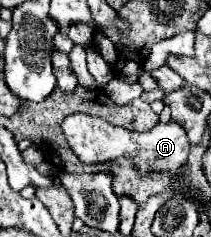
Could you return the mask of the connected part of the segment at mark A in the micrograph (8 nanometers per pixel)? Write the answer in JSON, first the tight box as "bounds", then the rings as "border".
{"bounds":[61,113,191,173],"border":[[[75,113],[75,115],[65,117],[61,127],[63,127],[63,135],[65,135],[69,147],[75,151],[75,155],[81,159],[81,163],[87,163],[87,165],[99,165],[105,161],[127,157],[143,173],[149,169],[177,171],[187,161],[189,149],[191,149],[185,129],[181,125],[175,125],[175,121],[159,123],[147,133],[137,133],[137,131],[129,131],[123,127],[113,127],[111,123],[107,123],[105,119],[99,119],[99,117]]]}

